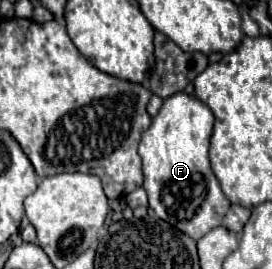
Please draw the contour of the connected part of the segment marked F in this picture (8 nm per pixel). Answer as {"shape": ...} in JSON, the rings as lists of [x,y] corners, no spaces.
{"shape":[[[183,91],[163,99],[159,113],[153,117],[151,127],[141,135],[139,155],[143,161],[143,189],[149,197],[149,207],[155,215],[185,235],[201,239],[205,231],[219,227],[229,201],[225,199],[217,177],[209,165],[209,137],[213,131],[213,113],[195,95]]]}

